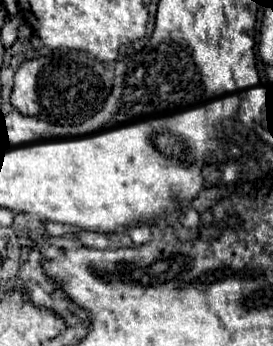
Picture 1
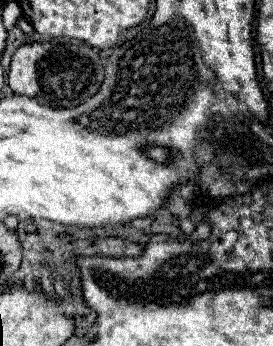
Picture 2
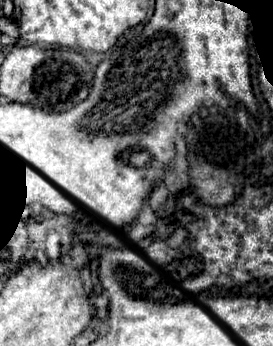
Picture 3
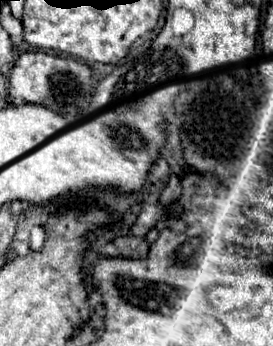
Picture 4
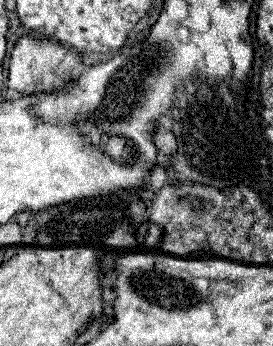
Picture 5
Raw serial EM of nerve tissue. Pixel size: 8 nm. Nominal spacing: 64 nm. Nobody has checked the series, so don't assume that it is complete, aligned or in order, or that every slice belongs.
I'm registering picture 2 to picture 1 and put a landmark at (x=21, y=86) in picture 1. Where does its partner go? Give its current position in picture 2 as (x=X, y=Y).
(x=19, y=73)

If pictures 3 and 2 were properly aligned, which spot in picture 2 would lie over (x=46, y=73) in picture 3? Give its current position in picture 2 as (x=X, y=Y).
(x=54, y=66)

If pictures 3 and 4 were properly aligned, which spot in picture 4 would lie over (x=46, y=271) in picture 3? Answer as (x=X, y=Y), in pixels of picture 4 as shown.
(x=29, y=273)

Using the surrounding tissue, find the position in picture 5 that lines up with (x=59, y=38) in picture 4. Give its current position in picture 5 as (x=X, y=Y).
(x=56, y=27)

